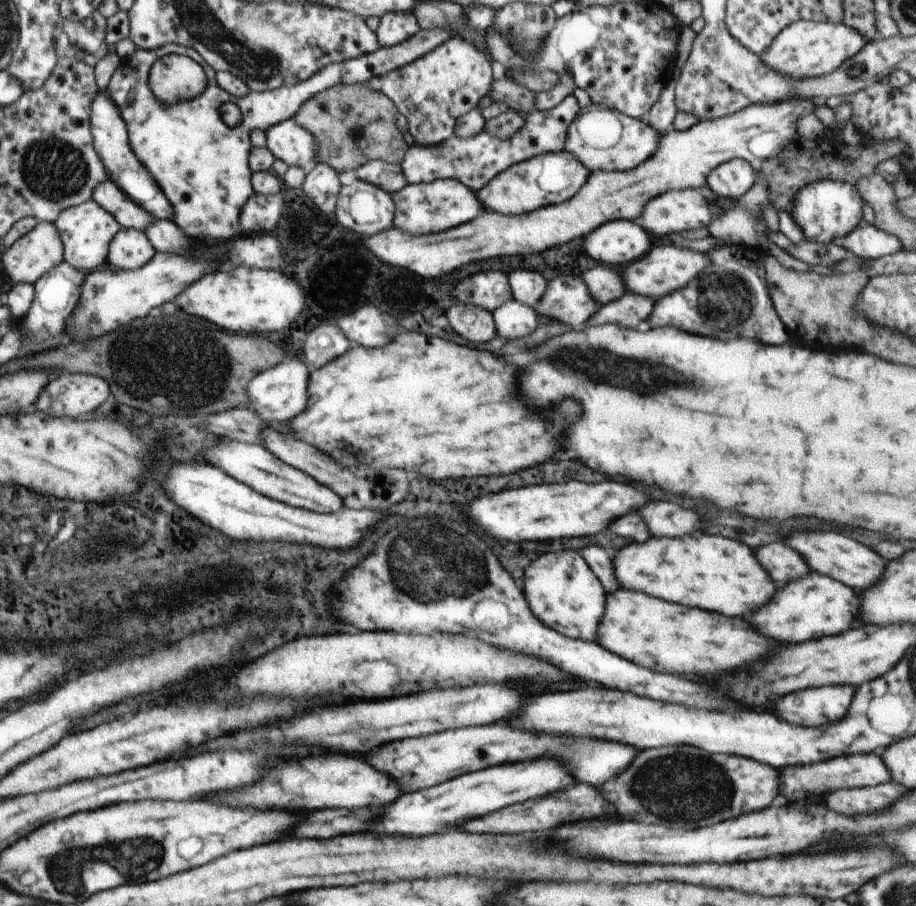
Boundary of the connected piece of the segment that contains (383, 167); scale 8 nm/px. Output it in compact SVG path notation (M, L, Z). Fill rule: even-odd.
M371 160L356 169L357 178L375 184L392 194L407 185L407 178L398 163Z

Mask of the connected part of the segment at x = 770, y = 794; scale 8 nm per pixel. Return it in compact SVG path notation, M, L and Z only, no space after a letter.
M668 746L638 752L630 768L604 782L598 790L626 820L692 830L702 828L704 818L710 826L770 806L778 796L778 772L742 756L708 754L690 746Z

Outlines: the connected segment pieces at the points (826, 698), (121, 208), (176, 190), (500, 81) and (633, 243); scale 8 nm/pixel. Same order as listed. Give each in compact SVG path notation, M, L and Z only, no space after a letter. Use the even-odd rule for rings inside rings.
M824 686L794 692L776 704L776 716L800 726L824 726L842 720L854 698L852 686Z
M112 180L100 184L94 192L93 199L112 213L126 229L145 231L156 220Z
M421 28L414 36L396 46L380 47L376 52L344 63L329 64L297 85L281 86L261 93L250 91L241 98L234 98L217 83L216 70L208 66L193 48L176 43L155 49L137 48L131 57L122 58L109 80L106 93L113 98L127 124L132 152L174 207L175 216L171 220L193 240L220 243L242 235L241 212L255 193L252 183L254 172L250 168L253 148L250 133L253 130L267 131L275 124L292 119L308 100L332 87L368 84L374 77L398 70L432 52L452 36L453 33L444 29L427 31ZM168 55L186 55L203 66L208 88L202 95L172 106L156 100L149 87L149 72L156 60ZM228 101L235 103L241 112L241 121L234 127L226 125L218 111L221 104Z
M498 73L489 92L493 102L501 102L523 117L536 111L537 93L528 90L504 73Z
M614 220L587 234L584 250L596 262L622 269L652 248L648 234L639 222Z

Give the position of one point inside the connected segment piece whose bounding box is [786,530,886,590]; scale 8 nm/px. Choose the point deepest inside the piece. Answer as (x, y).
(840, 557)

